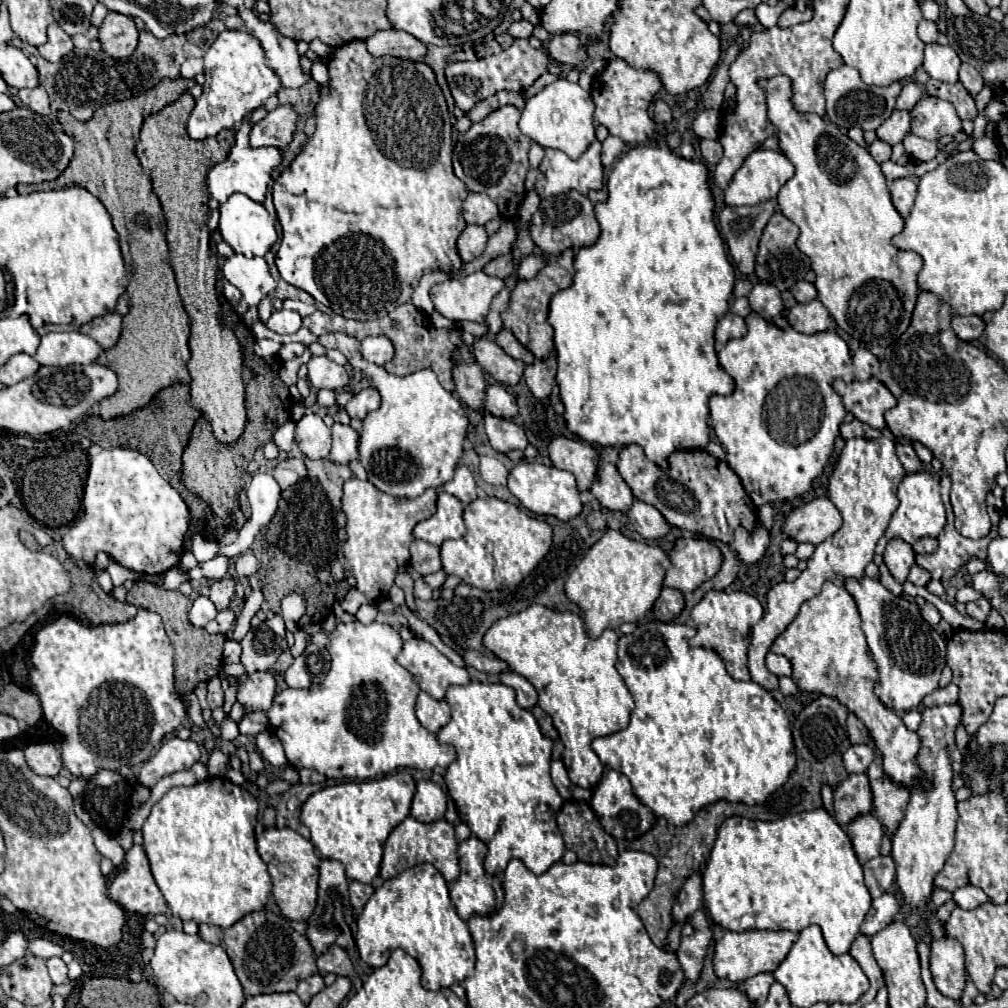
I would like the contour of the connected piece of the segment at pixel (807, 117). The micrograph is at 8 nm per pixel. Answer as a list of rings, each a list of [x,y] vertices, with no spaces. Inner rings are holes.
[[[779,74],[779,76],[771,76],[771,78],[761,78],[761,80],[759,80],[759,86],[761,86],[761,90],[763,90],[765,96],[767,96],[767,118],[769,118],[771,124],[775,126],[775,134],[777,134],[777,140],[779,140],[779,150],[781,150],[781,152],[791,160],[791,164],[795,166],[795,176],[793,176],[791,180],[787,180],[787,184],[779,190],[777,202],[779,202],[779,206],[781,206],[781,212],[783,212],[791,222],[795,222],[795,224],[799,226],[799,230],[801,230],[801,234],[799,234],[799,238],[797,238],[797,248],[799,248],[803,254],[807,254],[807,256],[811,258],[811,268],[813,268],[813,272],[817,274],[815,288],[817,288],[817,292],[819,292],[819,300],[821,300],[821,302],[825,304],[825,308],[831,312],[831,316],[835,318],[835,322],[837,322],[847,334],[851,334],[855,340],[863,342],[865,346],[869,346],[869,344],[881,344],[881,346],[891,344],[893,340],[897,340],[897,338],[907,330],[907,326],[909,326],[909,322],[911,322],[911,314],[913,314],[915,300],[917,300],[917,294],[919,294],[917,274],[919,274],[919,270],[921,270],[921,266],[923,266],[923,260],[921,260],[921,256],[917,256],[915,252],[903,252],[903,250],[899,250],[899,248],[895,248],[895,246],[891,244],[892,238],[903,230],[903,218],[901,218],[901,214],[895,210],[895,206],[893,206],[893,202],[891,202],[891,196],[889,196],[889,190],[887,190],[887,184],[885,184],[885,176],[883,176],[879,164],[873,160],[873,156],[871,156],[865,148],[861,148],[859,144],[855,144],[849,136],[841,134],[839,128],[837,128],[833,122],[829,122],[829,120],[825,120],[823,116],[817,116],[817,114],[797,112],[795,106],[793,106],[793,100],[791,100],[791,96],[793,96],[793,84],[791,84],[789,76]]]

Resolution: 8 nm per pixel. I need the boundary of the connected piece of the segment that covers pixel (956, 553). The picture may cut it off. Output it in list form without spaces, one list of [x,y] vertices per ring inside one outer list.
[[[947,476],[941,478],[941,496],[943,496],[943,502],[945,502],[945,508],[947,508],[947,526],[945,526],[943,534],[939,536],[939,548],[937,548],[937,552],[933,552],[933,554],[923,554],[923,556],[919,554],[919,556],[917,556],[917,564],[923,566],[927,572],[931,572],[931,576],[933,576],[935,580],[949,580],[949,578],[955,576],[955,574],[959,572],[959,568],[965,566],[971,558],[977,558],[977,560],[987,562],[987,546],[989,546],[991,540],[997,538],[997,524],[999,524],[999,520],[1001,520],[1001,510],[1005,510],[1005,504],[1003,504],[1001,498],[997,498],[993,492],[989,492],[989,504],[987,504],[987,506],[989,506],[989,516],[991,516],[993,528],[991,528],[991,532],[989,532],[985,538],[981,538],[981,540],[971,540],[971,538],[961,536],[961,534],[955,530],[955,526],[953,526],[953,510],[951,510],[951,504],[949,504]]]

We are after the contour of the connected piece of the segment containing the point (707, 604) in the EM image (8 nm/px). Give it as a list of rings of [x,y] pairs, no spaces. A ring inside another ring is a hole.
[[[711,590],[691,610],[691,620],[693,620],[697,632],[689,640],[689,644],[715,650],[723,658],[731,678],[751,680],[751,674],[749,674],[749,668],[747,668],[747,650],[749,650],[749,642],[751,642],[751,630],[761,618],[763,618],[763,606],[759,604],[757,598],[753,598],[745,592]]]

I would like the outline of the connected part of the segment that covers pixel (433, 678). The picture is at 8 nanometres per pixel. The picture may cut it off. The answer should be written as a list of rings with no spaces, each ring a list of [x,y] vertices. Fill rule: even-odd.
[[[413,636],[403,644],[403,650],[397,660],[413,674],[419,688],[435,700],[443,700],[449,686],[469,684],[471,680],[465,668],[455,666],[433,644],[425,642],[419,636]]]

